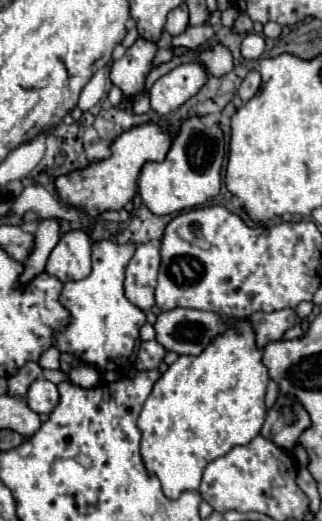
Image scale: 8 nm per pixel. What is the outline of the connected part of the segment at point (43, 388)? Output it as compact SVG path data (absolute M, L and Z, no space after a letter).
M42 377L36 379L30 385L26 403L36 413L50 413L58 405L58 389L56 389L56 385L52 381L48 381L48 379L42 379Z

